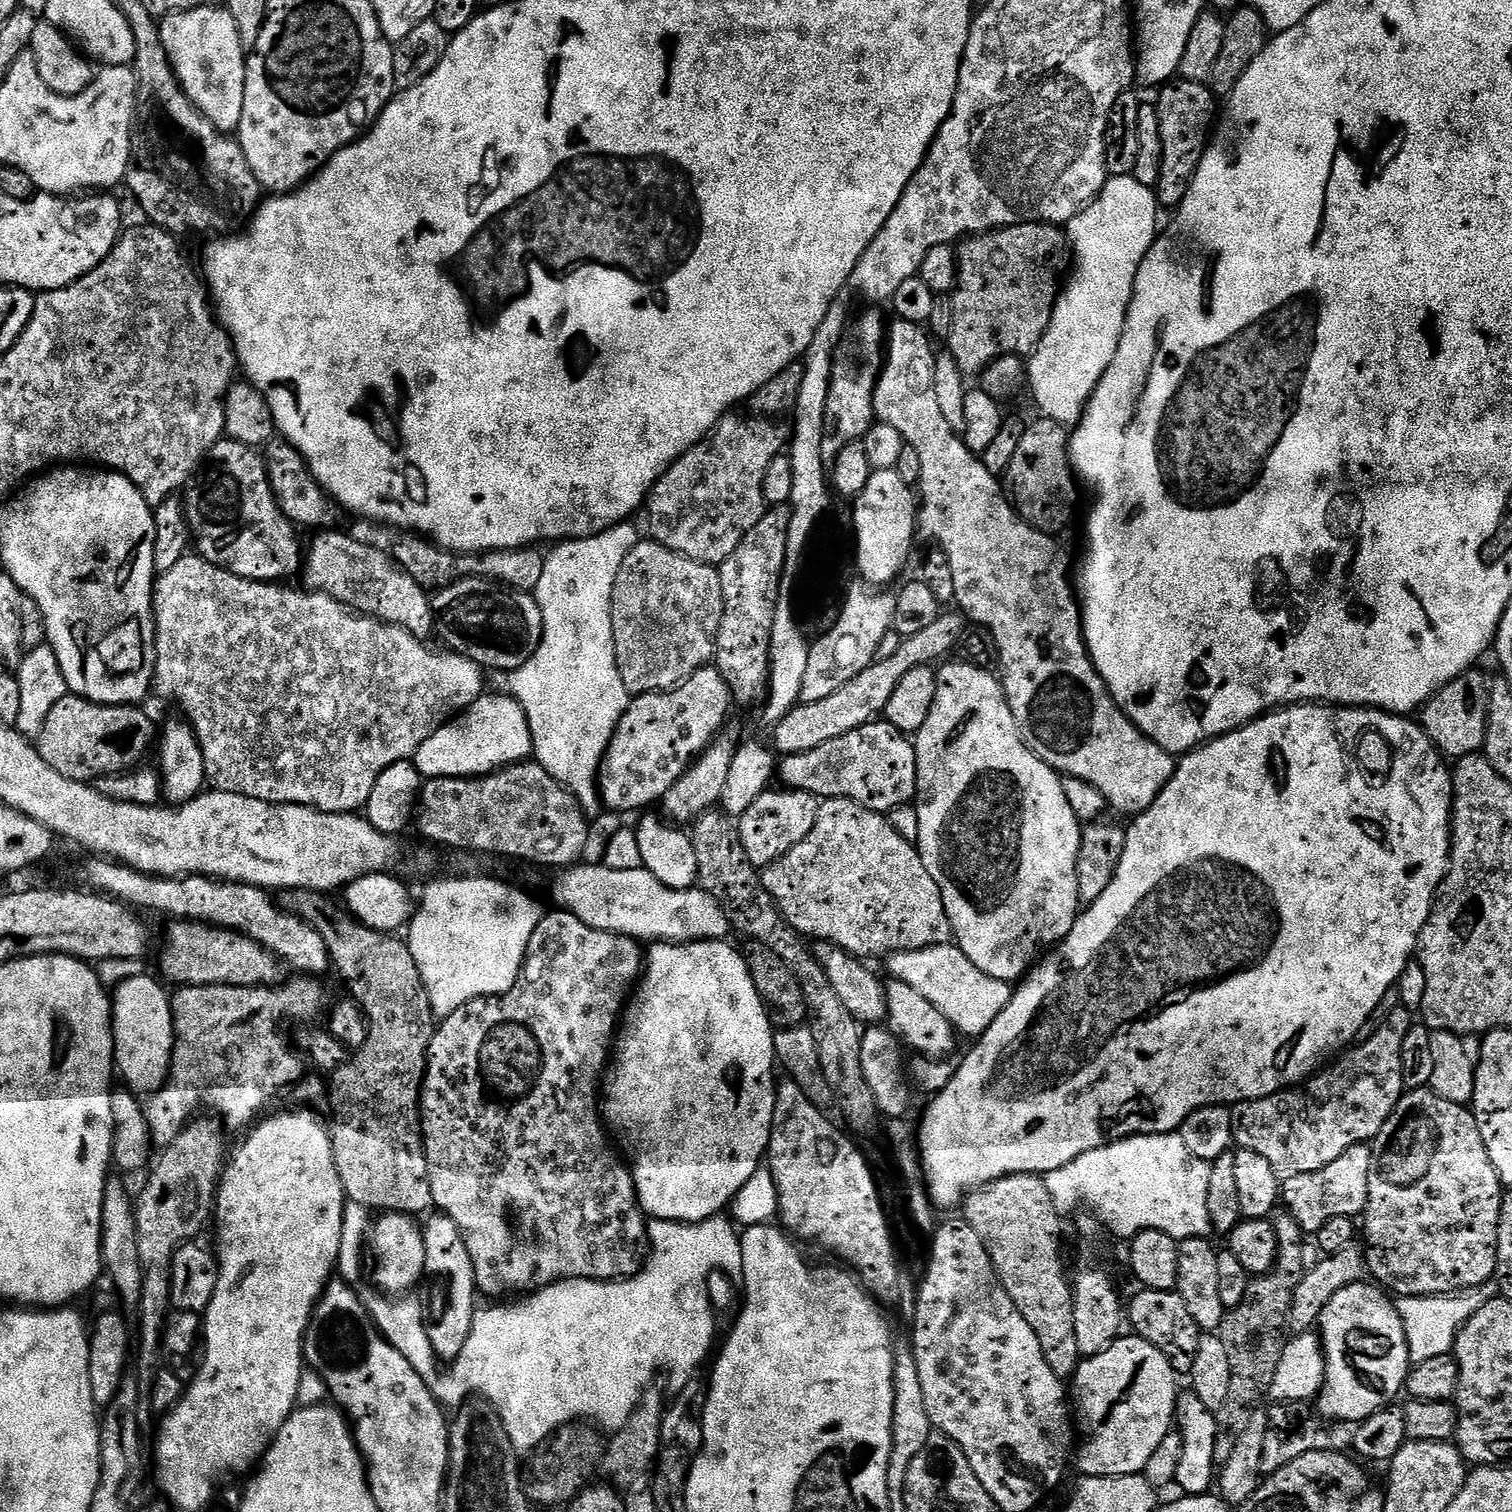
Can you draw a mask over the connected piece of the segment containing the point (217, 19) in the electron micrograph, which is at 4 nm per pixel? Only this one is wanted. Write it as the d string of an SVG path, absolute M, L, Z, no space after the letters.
M224 6L210 8L191 8L185 12L171 13L159 21L160 41L166 50L176 79L184 88L184 93L192 99L192 105L219 131L232 134L242 122L242 106L246 98L246 70L248 61L246 50L240 41L238 26L231 12Z

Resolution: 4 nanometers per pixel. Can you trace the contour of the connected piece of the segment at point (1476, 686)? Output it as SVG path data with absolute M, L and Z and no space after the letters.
M1469 670L1454 678L1435 696L1431 696L1422 709L1424 733L1431 738L1445 757L1468 756L1471 752L1480 752L1484 747L1484 735L1488 733L1490 680L1489 677L1486 678L1476 671Z

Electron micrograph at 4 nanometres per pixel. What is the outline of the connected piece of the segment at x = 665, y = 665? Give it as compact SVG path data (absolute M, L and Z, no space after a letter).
M641 539L634 550L626 554L612 591L614 654L618 674L633 697L669 691L685 684L699 668L711 665L716 655L716 639L724 613L719 567L681 556L678 562L686 568L684 574L687 580L656 580L656 552L658 545L655 540Z

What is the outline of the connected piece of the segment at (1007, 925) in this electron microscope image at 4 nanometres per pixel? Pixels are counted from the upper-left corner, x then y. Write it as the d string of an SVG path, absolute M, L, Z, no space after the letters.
M945 663L943 667L937 671L936 674L936 693L934 694L934 702L930 706L930 714L926 718L926 722L921 726L920 731L915 733L914 743L916 745L916 765L918 766L918 782L916 783L916 799L914 807L918 814L918 838L914 841L922 862L926 866L926 870L930 870L930 878L934 878L934 882L938 882L938 890L940 891L940 900L944 904L944 913L948 916L948 927L951 935L956 935L954 939L955 947L962 950L962 954L966 954L966 958L970 958L970 962L974 962L974 966L978 966L978 970L982 970L982 974L990 974L990 978L998 978L999 980L1007 980L1009 982L1016 982L1021 979L1037 963L1038 955L1036 951L1039 948L1043 950L1051 949L1053 946L1060 943L1061 940L1066 939L1070 934L1070 930L1074 926L1076 917L1081 911L1082 905L1080 903L1080 895L1078 894L1078 874L1076 867L1078 866L1078 854L1080 853L1080 833L1082 831L1082 823L1071 809L1069 799L1066 798L1066 791L1063 790L1063 779L1061 773L1049 766L1046 762L1042 762L1042 758L1038 758L1032 749L1028 748L1019 736L1020 728L1016 724L1016 719L1012 716L1012 711L1008 705L1008 699L1004 696L1004 687L1001 686L999 680L994 684L992 682L996 679L991 671L984 668L975 668L972 664L948 664Z

